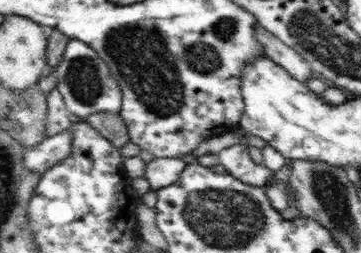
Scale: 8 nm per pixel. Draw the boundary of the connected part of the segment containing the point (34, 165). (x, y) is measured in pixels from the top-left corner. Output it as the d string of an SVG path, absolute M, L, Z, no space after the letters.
M59 132L55 136L45 137L41 143L33 148L24 148L22 152L22 164L31 172L41 172L52 167L59 160L65 159L70 154L70 132Z

